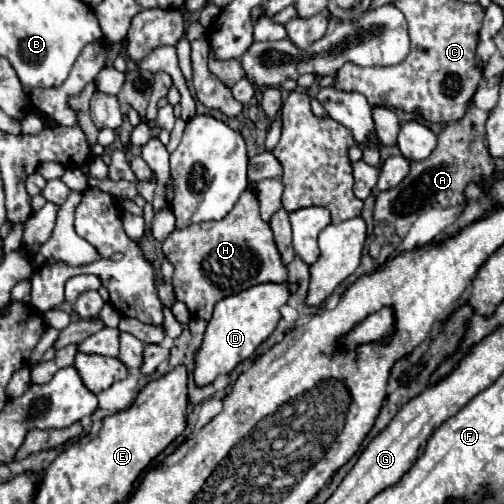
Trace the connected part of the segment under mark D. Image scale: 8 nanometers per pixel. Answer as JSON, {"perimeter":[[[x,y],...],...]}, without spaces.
{"perimeter":[[[264,283],[256,285],[252,289],[246,289],[238,295],[226,297],[214,305],[214,315],[206,325],[202,345],[196,353],[194,361],[194,385],[204,387],[216,381],[218,375],[228,375],[232,369],[254,355],[258,345],[266,341],[272,331],[276,329],[280,321],[280,307],[288,301],[290,293],[296,291],[296,285],[276,285],[276,283]]]}

